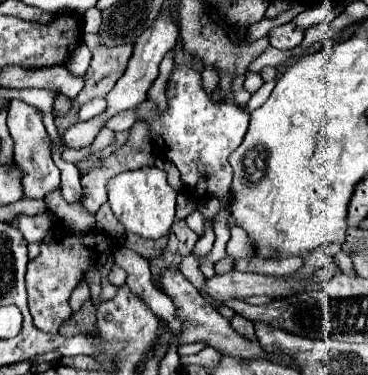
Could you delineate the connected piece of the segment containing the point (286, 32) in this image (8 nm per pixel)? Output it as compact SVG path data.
M293 23L279 25L269 31L269 41L275 49L293 49L303 41L303 29L295 27Z

